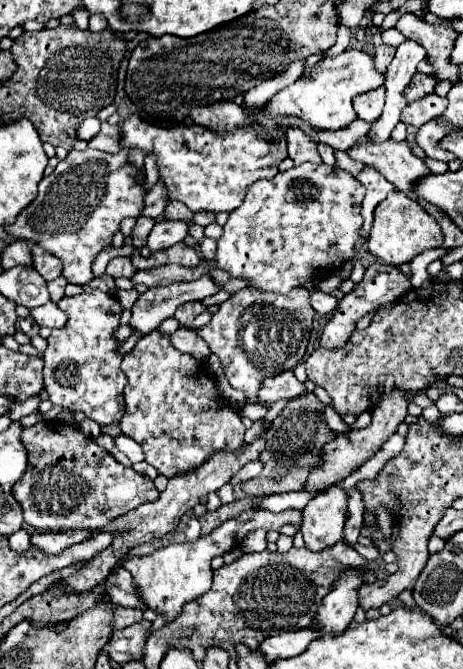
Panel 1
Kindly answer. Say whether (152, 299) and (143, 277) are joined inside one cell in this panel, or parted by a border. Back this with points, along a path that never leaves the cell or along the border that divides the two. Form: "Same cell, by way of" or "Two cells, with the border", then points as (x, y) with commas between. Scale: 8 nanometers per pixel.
Two cells, with the border (148, 289), (157, 286), (166, 286), (180, 281), (193, 281), (196, 280), (198, 277), (203, 276), (203, 274), (211, 274)

